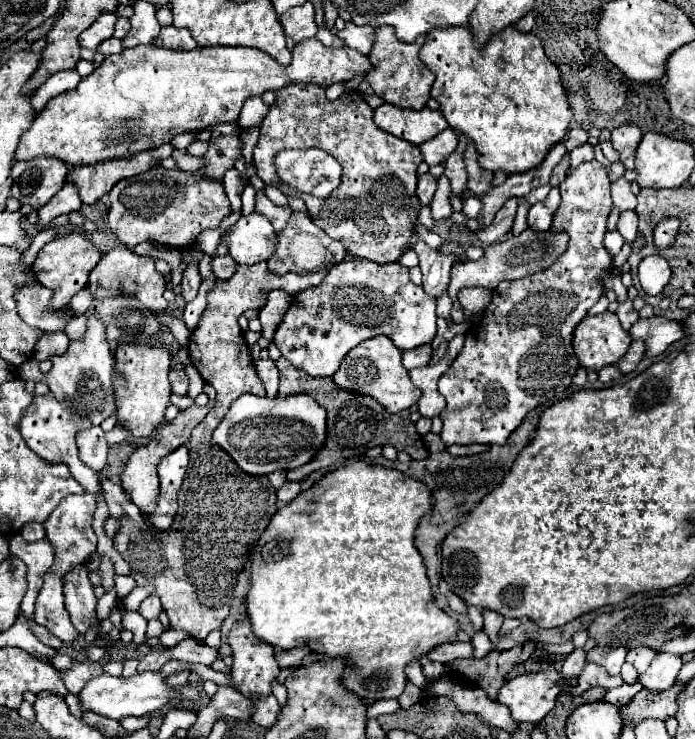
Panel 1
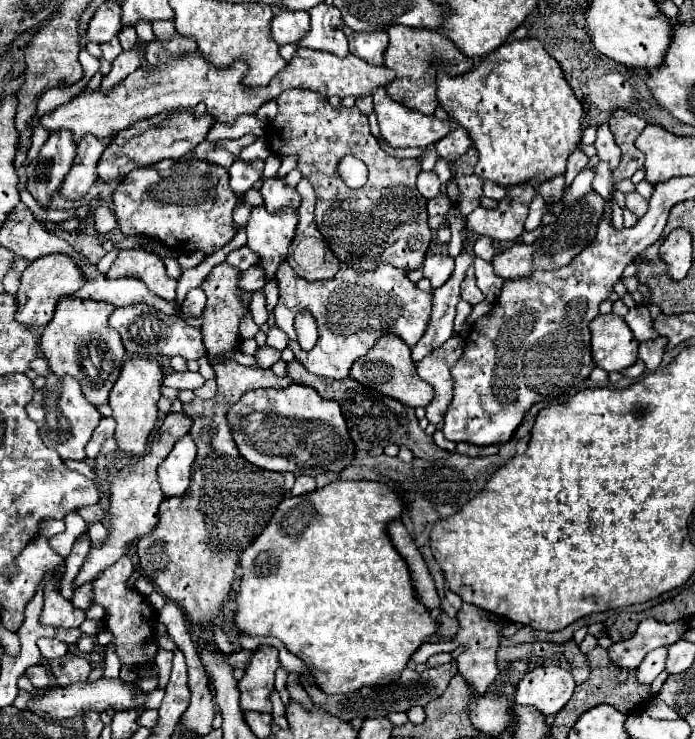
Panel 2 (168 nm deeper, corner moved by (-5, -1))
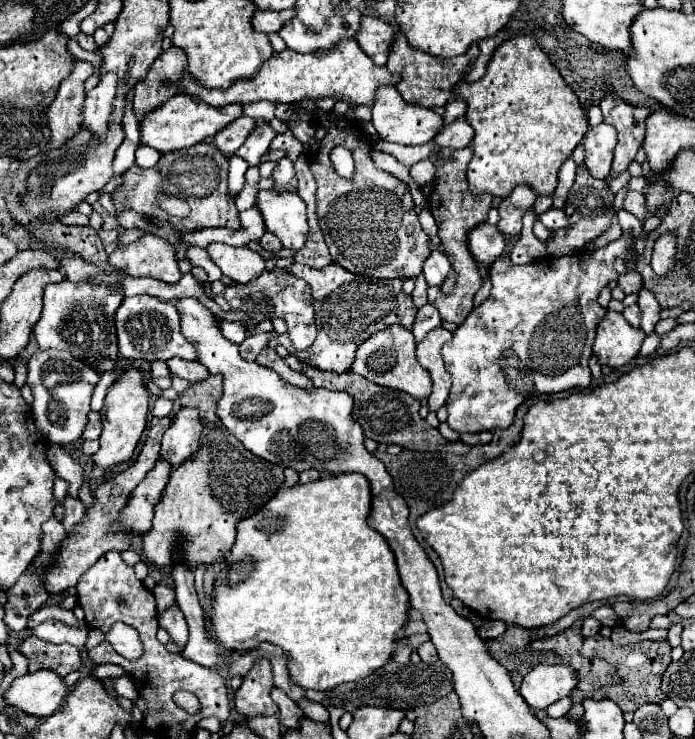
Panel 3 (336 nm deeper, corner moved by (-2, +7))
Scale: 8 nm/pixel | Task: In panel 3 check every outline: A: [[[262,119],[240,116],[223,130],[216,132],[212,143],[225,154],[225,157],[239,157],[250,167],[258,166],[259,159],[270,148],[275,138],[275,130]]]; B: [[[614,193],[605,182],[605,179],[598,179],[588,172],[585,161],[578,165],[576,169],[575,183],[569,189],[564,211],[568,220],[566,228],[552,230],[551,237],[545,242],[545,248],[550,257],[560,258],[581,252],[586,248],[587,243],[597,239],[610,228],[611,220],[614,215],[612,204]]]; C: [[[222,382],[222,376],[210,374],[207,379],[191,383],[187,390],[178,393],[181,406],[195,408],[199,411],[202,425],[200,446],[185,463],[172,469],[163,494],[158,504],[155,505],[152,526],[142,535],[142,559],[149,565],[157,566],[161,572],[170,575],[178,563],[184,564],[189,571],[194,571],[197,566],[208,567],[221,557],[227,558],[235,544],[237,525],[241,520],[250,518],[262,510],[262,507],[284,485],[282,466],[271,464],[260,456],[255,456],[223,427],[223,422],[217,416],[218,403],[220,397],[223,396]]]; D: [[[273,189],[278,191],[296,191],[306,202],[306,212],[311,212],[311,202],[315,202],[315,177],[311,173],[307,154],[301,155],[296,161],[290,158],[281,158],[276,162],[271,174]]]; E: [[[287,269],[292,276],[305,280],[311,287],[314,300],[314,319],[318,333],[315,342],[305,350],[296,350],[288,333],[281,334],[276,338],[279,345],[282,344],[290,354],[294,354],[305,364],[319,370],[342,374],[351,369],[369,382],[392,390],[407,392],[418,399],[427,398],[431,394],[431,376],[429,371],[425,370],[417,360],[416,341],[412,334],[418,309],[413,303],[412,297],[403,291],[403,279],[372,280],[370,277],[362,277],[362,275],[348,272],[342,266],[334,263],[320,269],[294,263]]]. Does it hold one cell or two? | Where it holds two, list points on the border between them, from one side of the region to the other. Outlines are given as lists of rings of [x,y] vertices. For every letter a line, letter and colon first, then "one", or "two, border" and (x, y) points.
A: two, border (255, 119), (255, 126), (234, 154)
B: one
C: one
D: two, border (293, 162), (297, 180), (296, 191)
E: two, border (411, 331), (399, 324), (391, 324), (371, 333), (356, 348), (354, 360), (350, 368)

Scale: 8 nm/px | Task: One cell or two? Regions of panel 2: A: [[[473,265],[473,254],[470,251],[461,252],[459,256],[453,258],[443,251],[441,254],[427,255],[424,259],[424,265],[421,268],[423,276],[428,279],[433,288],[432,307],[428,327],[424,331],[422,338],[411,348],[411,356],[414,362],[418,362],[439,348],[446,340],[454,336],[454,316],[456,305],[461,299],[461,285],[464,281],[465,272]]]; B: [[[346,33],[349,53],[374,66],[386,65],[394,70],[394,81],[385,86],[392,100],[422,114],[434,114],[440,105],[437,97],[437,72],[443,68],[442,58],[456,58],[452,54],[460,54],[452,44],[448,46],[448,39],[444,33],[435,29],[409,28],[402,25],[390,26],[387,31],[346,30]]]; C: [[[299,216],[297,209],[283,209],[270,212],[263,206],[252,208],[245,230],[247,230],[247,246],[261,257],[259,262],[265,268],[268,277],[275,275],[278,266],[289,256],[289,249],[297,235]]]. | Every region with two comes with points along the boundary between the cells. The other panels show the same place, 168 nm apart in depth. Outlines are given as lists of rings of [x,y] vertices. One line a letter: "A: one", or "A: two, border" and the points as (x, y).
A: two, border (455, 258), (454, 269), (447, 279), (433, 289)
B: two, border (387, 31), (388, 42), (383, 55), (384, 64)
C: one

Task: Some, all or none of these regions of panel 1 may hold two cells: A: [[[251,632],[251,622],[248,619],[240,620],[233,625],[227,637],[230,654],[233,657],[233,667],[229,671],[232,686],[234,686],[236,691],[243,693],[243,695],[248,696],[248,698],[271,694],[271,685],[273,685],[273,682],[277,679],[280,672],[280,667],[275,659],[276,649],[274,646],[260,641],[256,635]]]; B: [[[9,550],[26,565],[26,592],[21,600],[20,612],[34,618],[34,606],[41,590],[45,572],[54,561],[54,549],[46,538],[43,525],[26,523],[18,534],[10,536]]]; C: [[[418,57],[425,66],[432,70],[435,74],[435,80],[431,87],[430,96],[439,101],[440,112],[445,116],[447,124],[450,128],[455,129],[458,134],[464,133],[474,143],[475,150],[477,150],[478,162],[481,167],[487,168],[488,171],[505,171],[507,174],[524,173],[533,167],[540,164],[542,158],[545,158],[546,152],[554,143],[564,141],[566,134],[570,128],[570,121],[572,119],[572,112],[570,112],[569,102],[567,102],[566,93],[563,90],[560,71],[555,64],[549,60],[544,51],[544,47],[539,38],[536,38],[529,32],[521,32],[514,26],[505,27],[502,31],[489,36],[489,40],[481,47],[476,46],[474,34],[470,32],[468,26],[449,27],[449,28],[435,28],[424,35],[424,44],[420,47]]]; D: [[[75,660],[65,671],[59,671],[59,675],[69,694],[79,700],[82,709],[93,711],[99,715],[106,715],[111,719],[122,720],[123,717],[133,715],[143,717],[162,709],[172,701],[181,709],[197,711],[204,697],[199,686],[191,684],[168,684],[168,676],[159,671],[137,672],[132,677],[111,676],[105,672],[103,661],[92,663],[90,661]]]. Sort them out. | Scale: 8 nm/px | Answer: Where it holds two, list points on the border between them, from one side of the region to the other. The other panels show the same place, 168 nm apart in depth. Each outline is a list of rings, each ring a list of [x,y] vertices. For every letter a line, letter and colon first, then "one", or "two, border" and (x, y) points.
A: one
B: two, border (17, 535), (25, 541), (45, 538)
C: one
D: two, border (105, 673), (94, 677), (88, 682), (77, 697)

